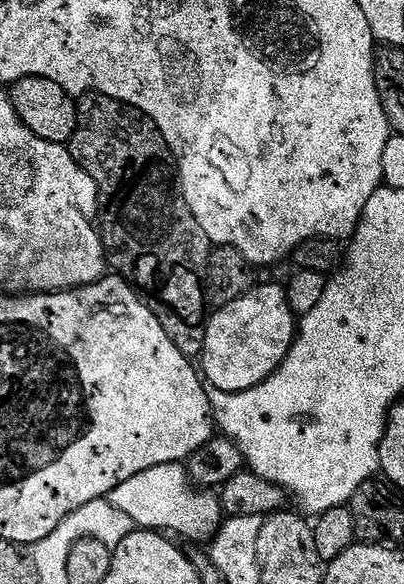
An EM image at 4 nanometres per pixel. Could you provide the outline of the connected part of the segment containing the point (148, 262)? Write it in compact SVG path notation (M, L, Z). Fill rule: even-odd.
M83 94L77 99L76 105L78 123L76 132L70 137L68 149L80 168L92 176L98 189L100 233L109 269L117 277L126 279L145 299L152 316L160 320L160 328L168 332L168 340L180 348L183 356L197 359L204 348L206 335L204 323L208 318L208 303L204 271L210 260L212 243L182 199L174 153L168 148L154 121L139 110L103 94Z

